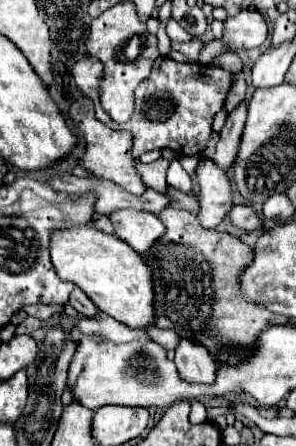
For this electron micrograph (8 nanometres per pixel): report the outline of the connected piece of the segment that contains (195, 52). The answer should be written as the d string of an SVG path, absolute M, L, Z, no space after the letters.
M201 40L171 42L171 46L173 46L173 50L179 50L179 52L183 52L185 56L189 56L191 62L197 62L197 56L199 56L199 52L201 52L201 48L203 48L203 42L201 42Z

